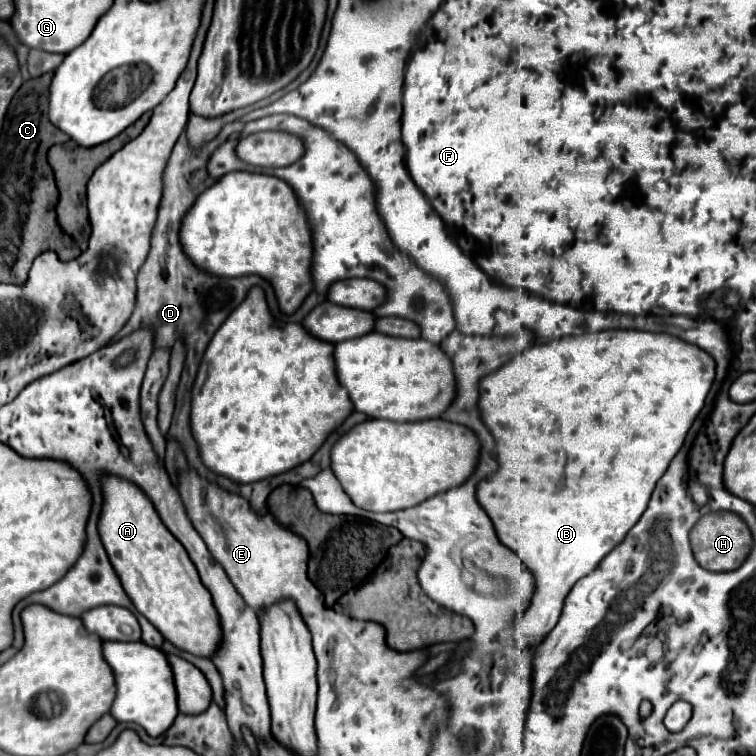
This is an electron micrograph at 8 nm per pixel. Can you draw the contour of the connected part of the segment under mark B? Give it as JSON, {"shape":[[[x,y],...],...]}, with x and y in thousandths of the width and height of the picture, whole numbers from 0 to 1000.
{"shape":[[[839,435],[788,438],[788,440],[749,446],[743,451],[704,456],[704,459],[693,462],[690,467],[683,467],[659,491],[651,491],[640,501],[635,501],[635,507],[632,507],[635,552],[638,552],[640,562],[648,567],[648,573],[653,575],[653,583],[656,583],[653,599],[659,607],[659,620],[630,642],[630,660],[638,668],[638,673],[646,679],[646,684],[651,687],[661,718],[669,721],[672,726],[677,726],[688,737],[688,742],[698,750],[698,755],[704,755],[704,763],[706,763],[704,798],[680,821],[680,827],[683,827],[680,845],[683,845],[688,858],[693,858],[693,861],[709,858],[725,843],[725,837],[738,824],[738,819],[743,813],[746,795],[749,795],[751,784],[757,782],[757,776],[762,774],[762,769],[780,761],[794,747],[794,742],[844,692],[844,687],[854,676],[854,668],[857,668],[860,655],[868,644],[868,636],[878,628],[889,604],[897,599],[915,557],[921,554],[921,549],[931,538],[942,501],[944,501],[944,480],[934,464],[926,464],[926,462],[915,459],[913,454],[899,454],[899,448],[889,448],[889,443],[870,443],[870,440],[839,438]]]}

